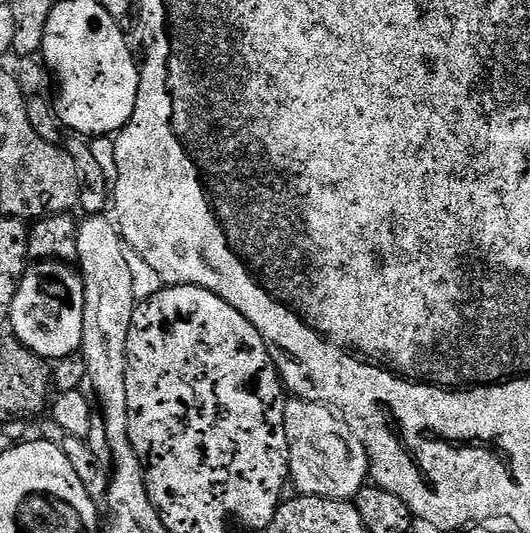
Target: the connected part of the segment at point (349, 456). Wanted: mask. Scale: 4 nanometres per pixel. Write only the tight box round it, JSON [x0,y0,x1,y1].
[284,397,370,500]

